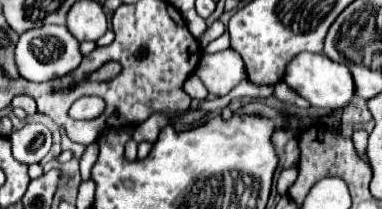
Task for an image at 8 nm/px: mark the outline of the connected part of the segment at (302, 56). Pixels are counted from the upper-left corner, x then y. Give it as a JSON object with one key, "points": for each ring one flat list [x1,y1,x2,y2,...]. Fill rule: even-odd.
{"points":[[299,53,295,55,287,67,285,67,285,75,283,81,297,91,303,99,307,99,311,103,311,107,317,109,337,109,337,107,347,107,353,99,353,85,351,85,351,73,347,71,347,67,343,67,341,63,331,61,329,57,321,55,321,53]]}

